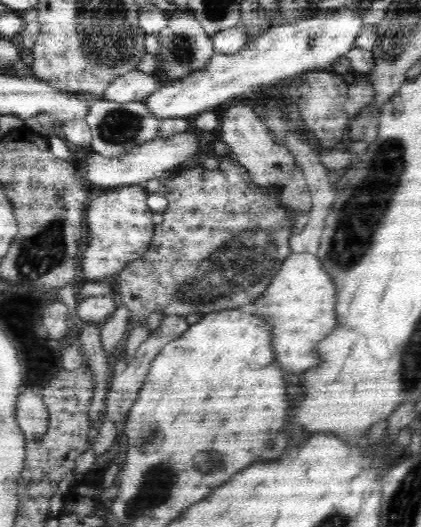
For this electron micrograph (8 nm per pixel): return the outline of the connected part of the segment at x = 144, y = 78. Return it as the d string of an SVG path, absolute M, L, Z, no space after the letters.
M138 70L127 75L119 76L112 83L108 84L104 92L103 99L116 103L129 103L130 101L144 102L146 97L150 97L166 80L155 71L147 75Z

